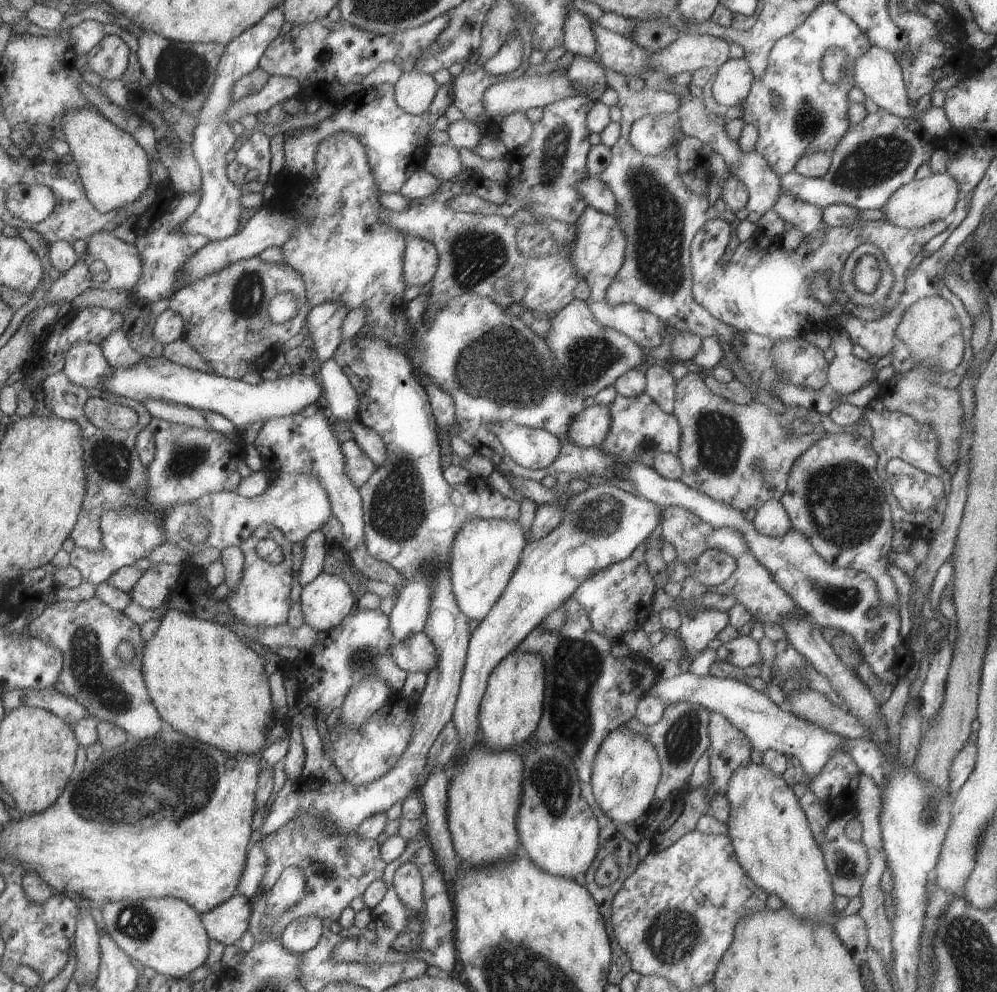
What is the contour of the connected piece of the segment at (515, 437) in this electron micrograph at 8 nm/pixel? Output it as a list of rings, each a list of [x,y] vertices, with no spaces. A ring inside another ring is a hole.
[[[511,420],[493,422],[488,428],[512,462],[521,468],[547,468],[559,454],[560,441],[545,430],[520,426]]]

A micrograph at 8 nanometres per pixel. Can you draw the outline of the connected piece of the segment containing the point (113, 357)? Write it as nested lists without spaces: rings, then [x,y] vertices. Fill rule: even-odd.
[[[121,328],[109,332],[109,336],[105,336],[99,346],[110,368],[129,368],[143,360],[139,352],[130,348],[130,342]]]

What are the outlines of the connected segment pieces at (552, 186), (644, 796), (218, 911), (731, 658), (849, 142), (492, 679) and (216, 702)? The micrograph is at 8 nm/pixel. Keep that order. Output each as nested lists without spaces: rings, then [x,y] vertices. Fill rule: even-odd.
[[[571,96],[555,100],[551,104],[543,106],[543,116],[532,123],[531,138],[523,144],[517,146],[515,150],[507,150],[503,156],[503,160],[507,161],[509,168],[507,170],[507,180],[505,182],[507,189],[507,198],[503,204],[495,206],[489,204],[485,200],[479,199],[474,195],[461,194],[453,196],[447,206],[453,212],[461,212],[467,214],[481,215],[497,215],[505,218],[513,216],[517,210],[530,210],[531,214],[535,214],[535,218],[553,218],[565,224],[575,224],[577,218],[581,216],[581,212],[587,208],[587,202],[581,198],[581,194],[577,192],[577,184],[583,182],[587,178],[586,157],[590,150],[588,142],[588,132],[585,128],[585,116],[587,112],[593,108],[594,100],[586,96]]]
[[[621,725],[601,742],[593,760],[590,782],[595,803],[609,820],[639,829],[648,818],[659,778],[660,764],[651,742]]]
[[[234,894],[226,902],[199,914],[199,920],[209,940],[226,946],[237,943],[248,930],[250,915],[249,900],[241,894]]]
[[[739,636],[721,644],[716,650],[716,659],[723,660],[737,668],[751,668],[753,664],[762,664],[763,662],[758,646],[758,642],[749,636]]]
[[[879,108],[867,114],[862,122],[849,126],[835,146],[824,176],[808,178],[790,171],[777,175],[779,188],[819,209],[831,204],[843,204],[859,211],[882,209],[889,196],[913,180],[923,162],[929,162],[936,150],[933,141],[915,119],[900,118]]]
[[[519,650],[507,654],[489,674],[479,704],[478,728],[483,733],[485,748],[513,751],[515,745],[521,745],[541,719],[544,691],[543,660],[537,654]]]
[[[169,608],[169,610],[162,615],[160,620],[161,624],[159,624],[157,632],[155,632],[150,640],[144,642],[145,648],[143,648],[142,654],[141,675],[149,699],[151,700],[157,715],[161,718],[161,721],[163,722],[163,720],[165,720],[173,730],[183,732],[183,734],[189,736],[189,738],[197,738],[199,742],[207,744],[207,746],[211,746],[211,748],[217,748],[219,752],[225,752],[225,754],[245,752],[245,754],[257,755],[258,750],[263,748],[266,735],[275,722],[275,712],[273,710],[273,704],[271,704],[268,678],[265,674],[263,660],[261,660],[251,648],[248,648],[232,631],[221,624],[217,624],[213,621],[199,620],[199,618],[191,616],[191,614],[183,614],[183,612],[175,608]]]

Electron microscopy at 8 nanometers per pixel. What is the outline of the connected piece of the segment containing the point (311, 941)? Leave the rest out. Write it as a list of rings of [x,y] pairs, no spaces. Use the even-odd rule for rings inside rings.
[[[301,916],[289,922],[279,938],[285,952],[301,955],[313,948],[323,933],[321,922],[317,916]]]

